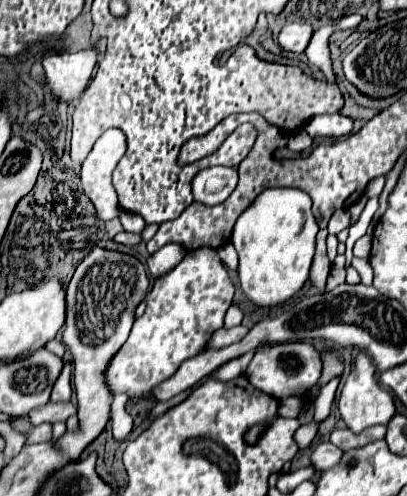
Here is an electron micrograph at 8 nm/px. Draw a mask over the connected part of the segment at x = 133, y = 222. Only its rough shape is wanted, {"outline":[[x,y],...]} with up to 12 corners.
{"outline":[[122,213],[120,221],[126,231],[142,233],[146,221],[136,213]]}

